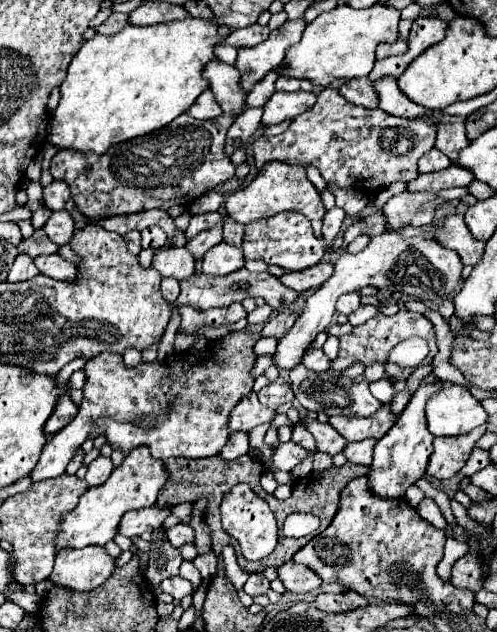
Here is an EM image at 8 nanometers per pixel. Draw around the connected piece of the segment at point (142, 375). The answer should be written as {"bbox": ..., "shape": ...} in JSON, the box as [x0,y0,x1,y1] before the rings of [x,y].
{"bbox":[30,330,256,482],"shape":[[[248,330],[232,332],[226,334],[222,342],[210,344],[204,348],[200,354],[172,354],[166,360],[154,360],[154,362],[140,362],[134,368],[128,368],[122,360],[120,354],[112,352],[102,352],[96,358],[92,358],[84,372],[88,376],[88,382],[84,386],[84,400],[80,404],[78,416],[62,428],[58,434],[46,442],[38,464],[30,472],[32,482],[38,480],[48,480],[48,478],[58,478],[64,474],[68,462],[74,458],[76,450],[94,436],[106,436],[106,444],[112,446],[112,450],[122,450],[124,456],[138,448],[146,446],[152,454],[152,458],[208,458],[220,454],[222,446],[230,438],[230,410],[248,394],[252,392],[254,386],[254,376],[250,370],[256,364],[256,354],[254,354],[254,336]]]}

